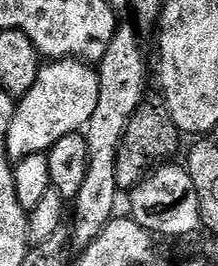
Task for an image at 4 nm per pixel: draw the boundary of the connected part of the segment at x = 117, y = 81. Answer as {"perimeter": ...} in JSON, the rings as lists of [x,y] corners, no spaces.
{"perimeter":[[[118,26],[117,32],[111,37],[111,45],[107,45],[107,53],[103,53],[96,68],[99,102],[95,104],[95,113],[91,113],[91,121],[87,121],[83,129],[89,158],[87,177],[83,177],[83,185],[79,187],[79,193],[71,203],[71,243],[77,249],[90,247],[97,240],[98,233],[118,214],[116,158],[128,123],[147,95],[145,82],[149,79],[149,63],[141,48],[142,36],[132,26],[129,27]]]}

